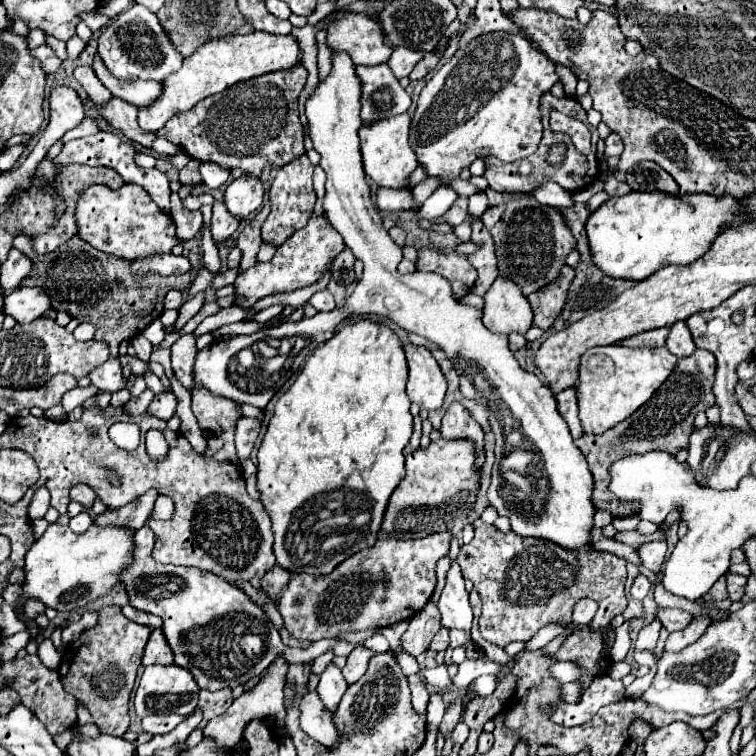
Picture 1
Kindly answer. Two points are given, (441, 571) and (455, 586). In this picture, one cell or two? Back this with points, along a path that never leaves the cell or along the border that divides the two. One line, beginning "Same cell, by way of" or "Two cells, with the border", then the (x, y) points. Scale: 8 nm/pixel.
Two cells, with the border (437, 604), (439, 604), (441, 592), (445, 588), (447, 572), (449, 572), (449, 566), (451, 566), (452, 561)

